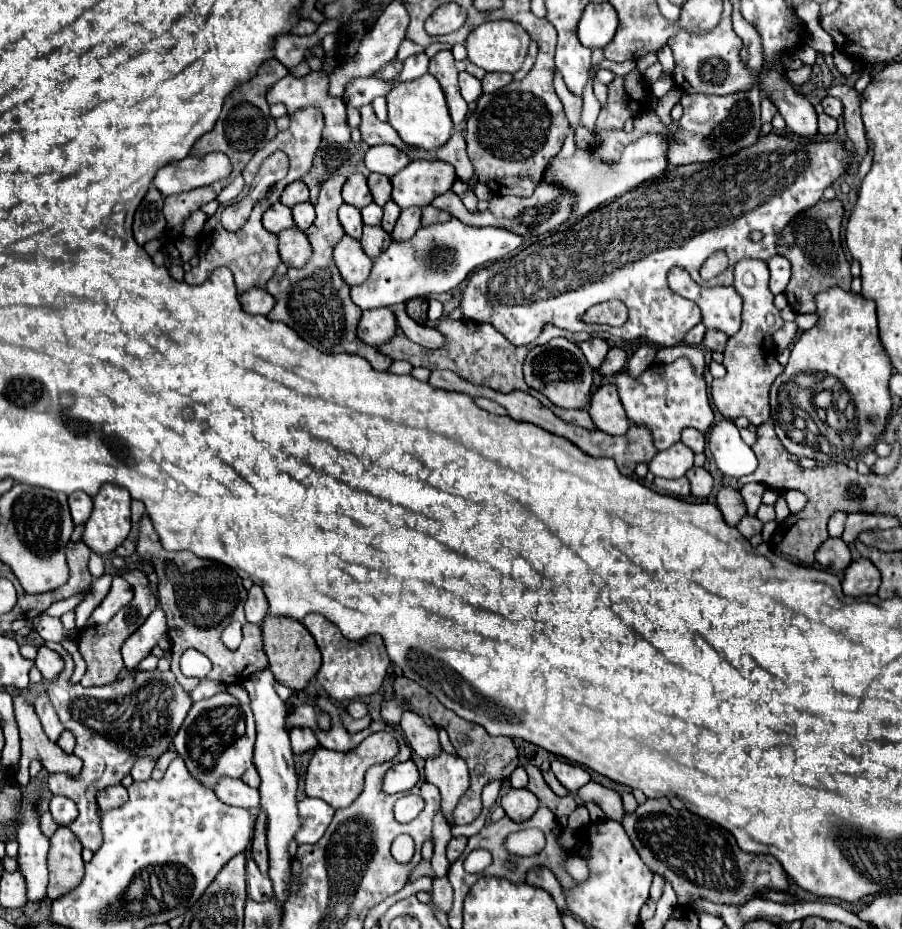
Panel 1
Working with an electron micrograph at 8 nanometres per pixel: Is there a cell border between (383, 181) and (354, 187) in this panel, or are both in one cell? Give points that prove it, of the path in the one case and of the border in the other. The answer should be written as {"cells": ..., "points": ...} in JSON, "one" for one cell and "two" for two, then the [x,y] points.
{"cells":"two","points":[[367,177],[373,203]]}

